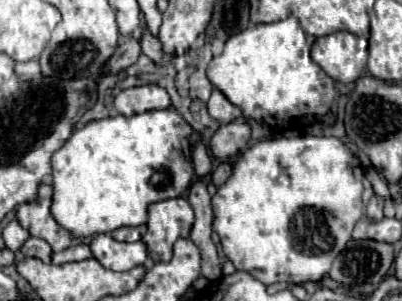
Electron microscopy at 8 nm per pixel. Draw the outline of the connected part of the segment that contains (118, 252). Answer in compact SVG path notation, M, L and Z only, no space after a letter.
M107 233L97 235L91 241L91 251L93 251L93 257L105 269L111 269L111 271L129 271L133 267L143 265L147 259L147 249L143 241L121 243Z

